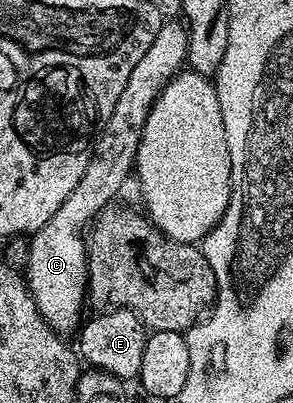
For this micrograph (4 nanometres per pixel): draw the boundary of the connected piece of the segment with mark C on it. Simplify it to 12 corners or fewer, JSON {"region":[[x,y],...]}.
{"region":[[166,21],[23,277],[61,336],[83,322],[87,231],[130,181],[147,116],[186,65]]}

